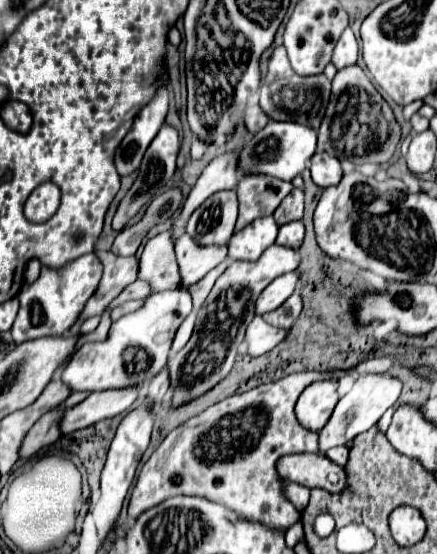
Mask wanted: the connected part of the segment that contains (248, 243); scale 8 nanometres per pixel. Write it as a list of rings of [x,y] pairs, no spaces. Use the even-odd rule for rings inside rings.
[[[273,216],[253,220],[243,230],[231,236],[229,258],[231,260],[257,260],[265,252],[265,248],[269,248],[275,242],[277,232],[279,228]]]

